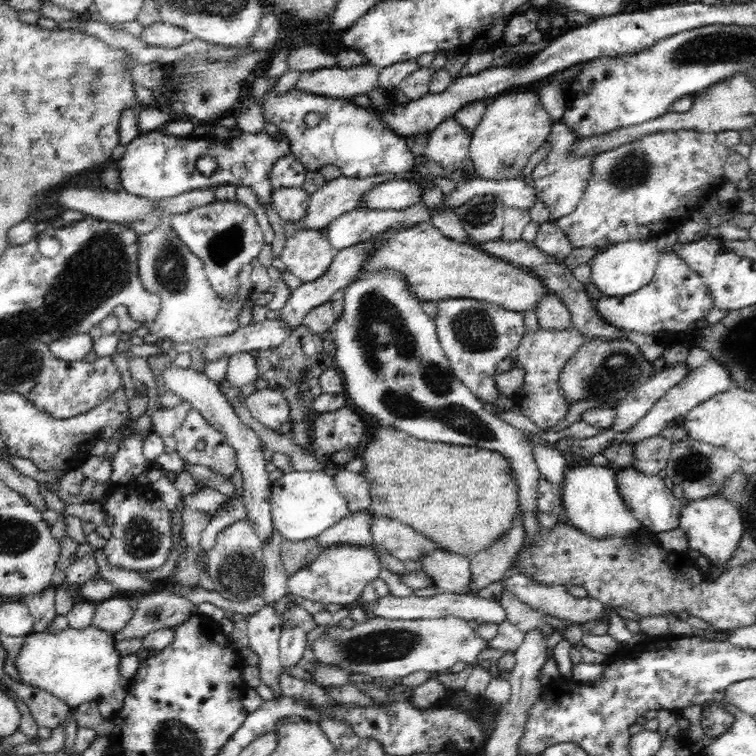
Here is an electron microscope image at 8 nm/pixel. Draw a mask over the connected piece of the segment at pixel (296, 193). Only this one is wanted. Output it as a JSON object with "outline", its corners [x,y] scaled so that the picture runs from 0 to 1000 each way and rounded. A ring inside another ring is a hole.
{"outline":[[[394,247],[372,249],[369,253],[360,249],[360,255],[365,282],[370,288],[385,299],[399,299],[407,280],[409,258]]]}

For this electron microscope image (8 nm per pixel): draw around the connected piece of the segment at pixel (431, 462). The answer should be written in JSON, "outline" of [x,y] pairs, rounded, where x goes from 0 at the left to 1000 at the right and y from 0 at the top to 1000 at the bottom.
{"outline":[[[501,562],[475,604],[480,611],[478,628],[485,635],[492,660],[488,675],[496,683],[508,683],[545,697],[593,731],[620,738],[632,734],[653,724],[680,696],[687,644],[676,612],[664,599],[642,593],[545,582],[545,577],[524,569],[524,565]]]}

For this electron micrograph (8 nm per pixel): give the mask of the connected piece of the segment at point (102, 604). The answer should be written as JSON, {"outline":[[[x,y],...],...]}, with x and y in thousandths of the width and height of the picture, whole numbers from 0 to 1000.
{"outline":[[[153,788],[127,796],[127,811],[120,828],[140,835],[143,839],[164,832],[177,811],[169,796],[167,788]]]}

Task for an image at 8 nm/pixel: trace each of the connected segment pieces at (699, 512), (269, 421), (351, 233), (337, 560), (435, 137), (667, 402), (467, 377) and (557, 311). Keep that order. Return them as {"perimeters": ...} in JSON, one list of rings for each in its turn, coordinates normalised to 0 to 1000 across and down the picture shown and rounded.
{"perimeters":[[[[950,652],[929,661],[913,663],[903,668],[898,697],[911,713],[911,728],[923,729],[939,742],[940,757],[955,759],[967,754],[967,741],[984,704],[983,683],[976,673],[976,665],[958,660]]],[[[339,515],[323,528],[332,549],[354,569],[368,573],[370,563],[382,556],[382,532],[369,516]]],[[[554,269],[532,279],[470,276],[452,283],[431,300],[433,316],[446,333],[509,307],[513,300],[537,298],[542,302],[569,287],[569,276]]],[[[460,721],[439,722],[427,728],[425,733],[405,751],[399,751],[380,769],[380,779],[394,791],[421,796],[430,804],[435,799],[464,803],[474,799],[480,779],[500,765],[505,753],[503,735],[495,722],[480,725]]],[[[599,153],[579,164],[566,180],[558,205],[575,212],[586,225],[603,225],[620,209],[624,173],[608,167]]],[[[938,475],[930,485],[919,487],[903,505],[889,512],[876,526],[851,550],[841,563],[836,563],[828,571],[815,574],[815,579],[810,583],[815,586],[836,586],[849,585],[853,579],[873,575],[877,566],[892,560],[892,556],[898,552],[905,552],[906,548],[915,542],[918,537],[931,532],[940,524],[947,524],[948,520],[960,519],[970,512],[970,503],[964,500],[963,489],[958,484],[947,479],[947,475]]],[[[590,396],[579,401],[575,430],[579,451],[594,474],[601,497],[636,532],[656,537],[656,526],[661,526],[653,504],[656,481],[677,472],[677,466],[690,451],[696,439],[692,414],[667,409],[642,397]]],[[[733,388],[717,390],[716,396],[710,397],[708,411],[720,437],[749,437],[758,429],[750,403]]]]}

